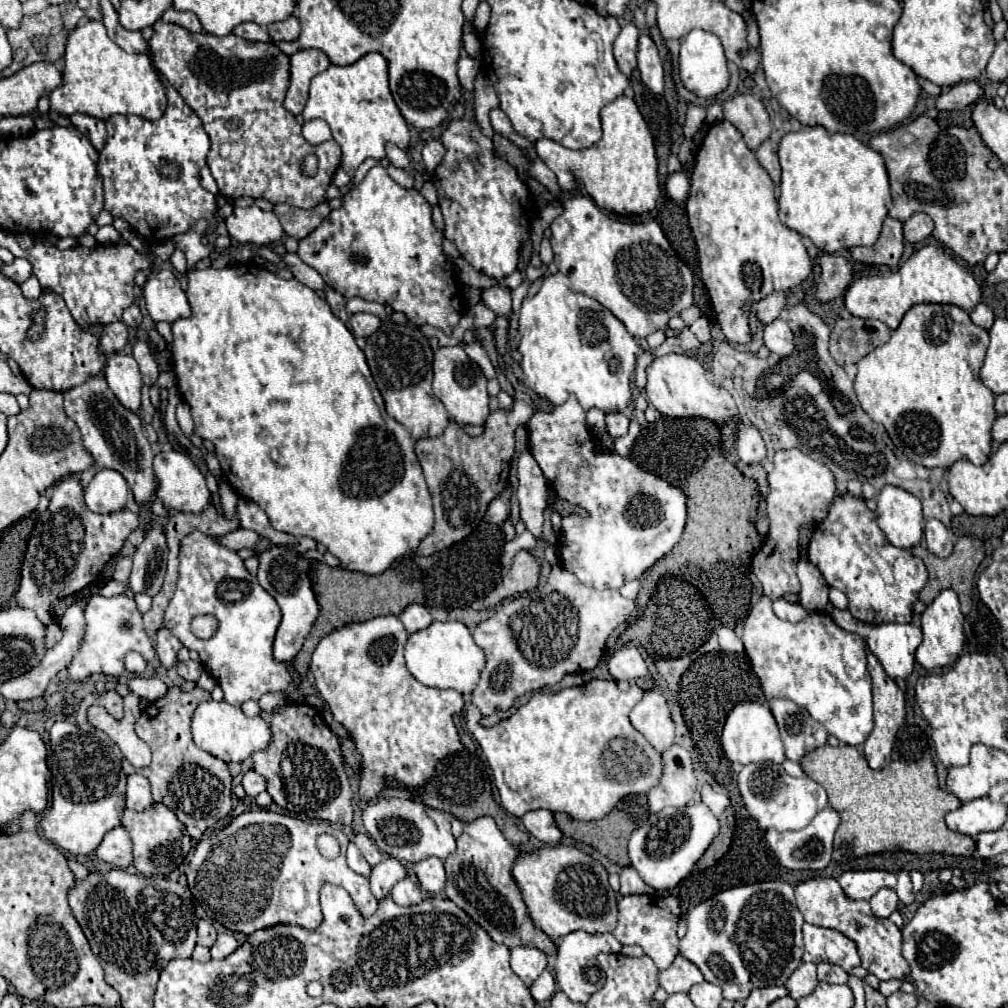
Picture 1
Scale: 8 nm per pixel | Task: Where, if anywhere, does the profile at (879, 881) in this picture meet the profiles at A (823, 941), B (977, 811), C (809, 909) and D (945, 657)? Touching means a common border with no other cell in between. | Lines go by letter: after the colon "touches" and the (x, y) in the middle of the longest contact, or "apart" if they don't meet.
A: apart
B: apart
C: touches (847, 895)
D: apart

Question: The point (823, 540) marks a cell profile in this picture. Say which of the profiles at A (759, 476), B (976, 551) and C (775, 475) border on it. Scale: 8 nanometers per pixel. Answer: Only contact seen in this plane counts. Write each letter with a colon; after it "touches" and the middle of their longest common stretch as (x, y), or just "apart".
A: apart
B: touches (918, 557)
C: touches (828, 510)

